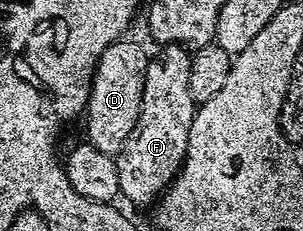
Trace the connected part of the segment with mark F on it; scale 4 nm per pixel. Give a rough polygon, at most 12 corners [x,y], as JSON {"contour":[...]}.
{"contour":[[190,53],[146,62],[140,115],[118,154],[118,192],[161,198],[196,112]]}

